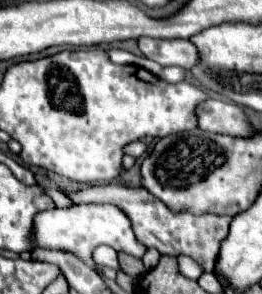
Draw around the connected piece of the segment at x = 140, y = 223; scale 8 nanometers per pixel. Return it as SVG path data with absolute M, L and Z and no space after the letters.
M105 184L105 186L89 186L77 192L65 192L75 204L77 202L111 202L117 204L125 214L129 216L133 224L133 232L139 242L143 242L147 248L157 248L161 254L171 256L191 256L197 260L205 272L211 272L215 268L215 260L221 248L221 242L229 234L229 224L233 216L217 216L217 214L193 214L187 210L173 212L169 210L159 198L155 198L147 188L127 188L121 184Z

